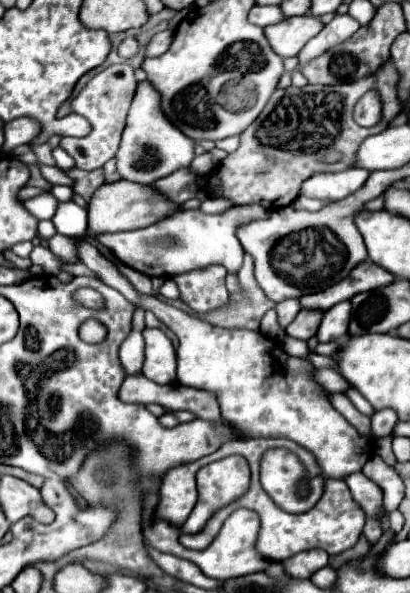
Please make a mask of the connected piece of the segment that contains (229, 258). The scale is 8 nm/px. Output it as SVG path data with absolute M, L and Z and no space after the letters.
M258 204L236 205L220 215L206 215L202 211L178 211L174 215L168 215L166 219L156 221L154 225L148 225L144 229L136 231L122 231L122 233L106 233L100 235L98 241L108 247L124 265L148 275L148 277L172 277L176 273L186 273L194 269L202 269L208 265L224 265L230 273L238 273L244 257L244 249L238 243L238 227L242 223L250 223L253 220L266 219L270 217L271 210L265 209Z

